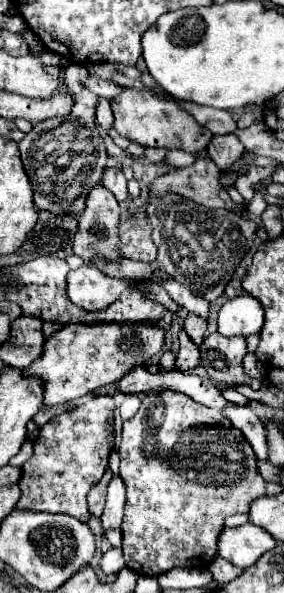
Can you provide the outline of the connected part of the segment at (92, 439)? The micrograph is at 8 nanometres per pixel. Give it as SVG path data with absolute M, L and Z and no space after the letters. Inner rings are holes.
M96 396L90 402L56 414L48 424L42 426L40 436L34 440L34 456L22 466L22 478L20 478L20 490L22 496L18 500L18 508L28 508L28 510L38 510L38 512L60 512L74 516L82 522L88 520L88 504L86 504L86 494L94 482L98 482L108 466L108 456L110 456L110 440L106 436L106 422L114 412L114 398L112 396Z

